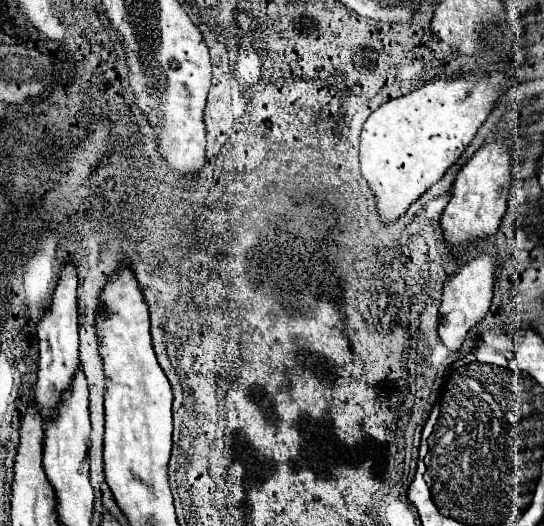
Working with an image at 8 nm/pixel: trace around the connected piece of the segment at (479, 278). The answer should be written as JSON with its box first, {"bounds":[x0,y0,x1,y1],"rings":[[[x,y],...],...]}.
{"bounds":[440,253,496,351],"rings":[[[480,253],[472,261],[464,263],[456,269],[456,273],[444,283],[442,303],[440,303],[440,339],[450,351],[458,351],[462,347],[464,337],[468,331],[488,313],[492,295],[494,295],[494,281],[496,281],[496,259],[490,253]]]}

